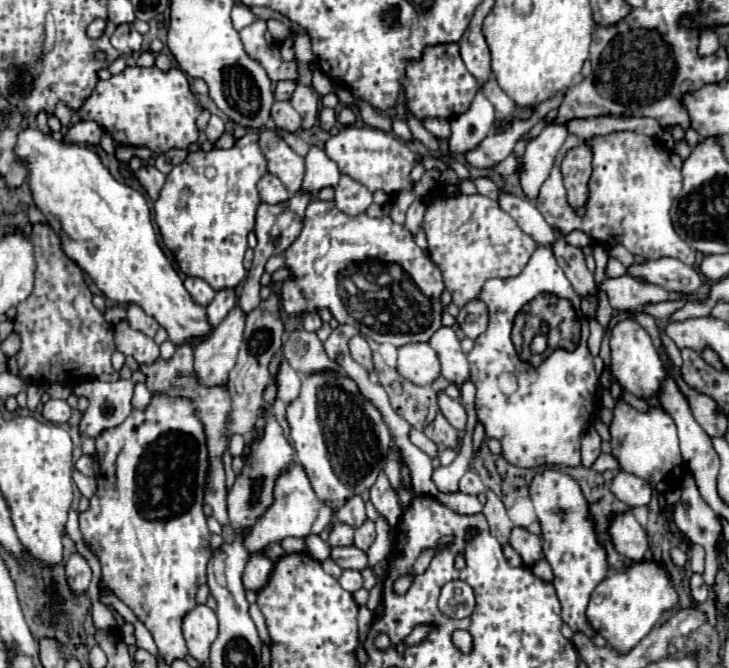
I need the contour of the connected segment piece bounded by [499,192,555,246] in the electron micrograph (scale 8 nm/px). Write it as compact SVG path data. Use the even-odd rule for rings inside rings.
M501 192L499 196L499 206L509 212L513 216L513 220L519 224L519 228L529 234L537 244L551 244L555 240L551 226L545 222L545 218L541 216L541 212L533 206L531 200L527 198L519 198L513 194L505 194Z

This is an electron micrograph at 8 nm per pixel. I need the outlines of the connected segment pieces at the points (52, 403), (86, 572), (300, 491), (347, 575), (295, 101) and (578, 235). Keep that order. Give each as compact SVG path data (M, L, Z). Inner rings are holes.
M49 400L43 406L43 418L53 422L53 424L65 424L71 416L71 408L65 400Z
M79 552L71 554L69 562L65 564L65 572L67 572L67 584L69 584L71 592L83 594L91 582L91 568Z
M293 462L293 468L285 468L285 472L281 472L281 476L277 478L277 484L273 488L273 504L267 508L265 516L257 520L257 524L253 526L253 532L249 532L249 536L245 538L247 550L261 552L271 542L279 542L287 536L303 536L303 538L309 536L311 526L317 518L319 506L321 506L321 500L315 496L305 470L301 468L299 462Z
M345 570L343 574L341 574L341 578L339 578L339 584L347 590L347 592L355 592L355 590L359 590L359 588L363 588L363 576L361 576L361 572L357 572L357 570Z
M297 84L297 90L293 92L289 102L303 116L303 128L311 128L317 122L317 116L319 116L319 96L313 92L313 88Z
M575 230L564 236L564 240L575 247L584 248L591 244L591 239L579 230Z

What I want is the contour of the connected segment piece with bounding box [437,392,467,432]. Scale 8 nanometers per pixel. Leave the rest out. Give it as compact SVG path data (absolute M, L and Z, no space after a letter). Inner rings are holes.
M439 392L437 400L439 400L439 408L441 408L443 416L449 420L449 424L463 432L465 422L467 422L467 414L465 414L463 404L459 400L455 400L455 398L449 398L445 392Z

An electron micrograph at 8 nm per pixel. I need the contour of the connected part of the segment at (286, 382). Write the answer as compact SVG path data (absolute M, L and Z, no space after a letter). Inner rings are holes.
M283 360L281 368L279 368L279 376L277 376L277 384L279 384L279 398L285 404L291 404L297 396L299 396L299 388L301 388L301 378L299 374Z

